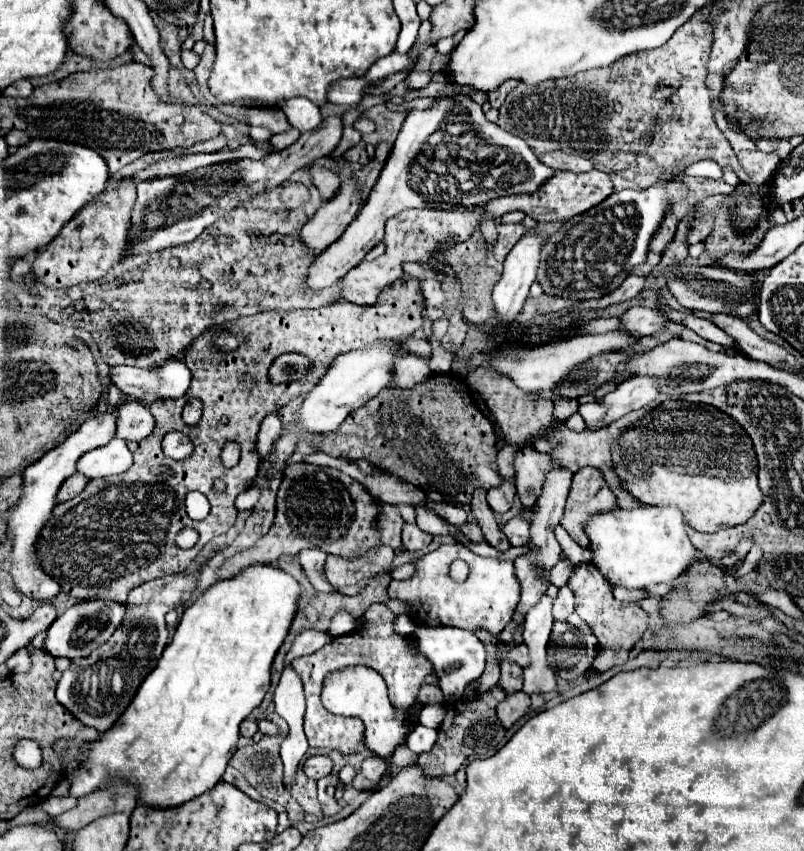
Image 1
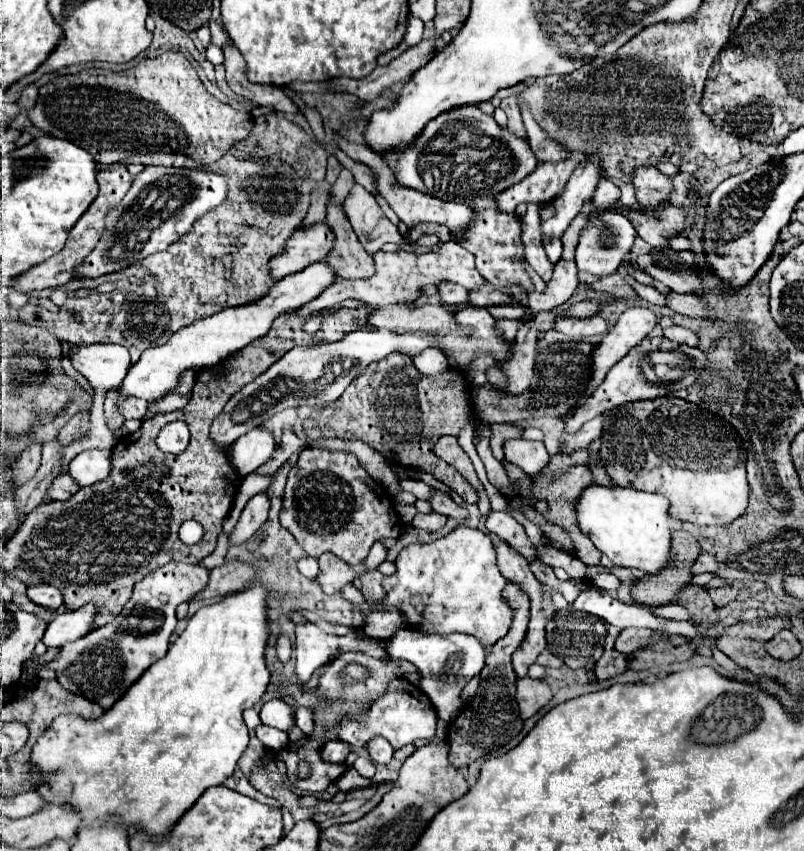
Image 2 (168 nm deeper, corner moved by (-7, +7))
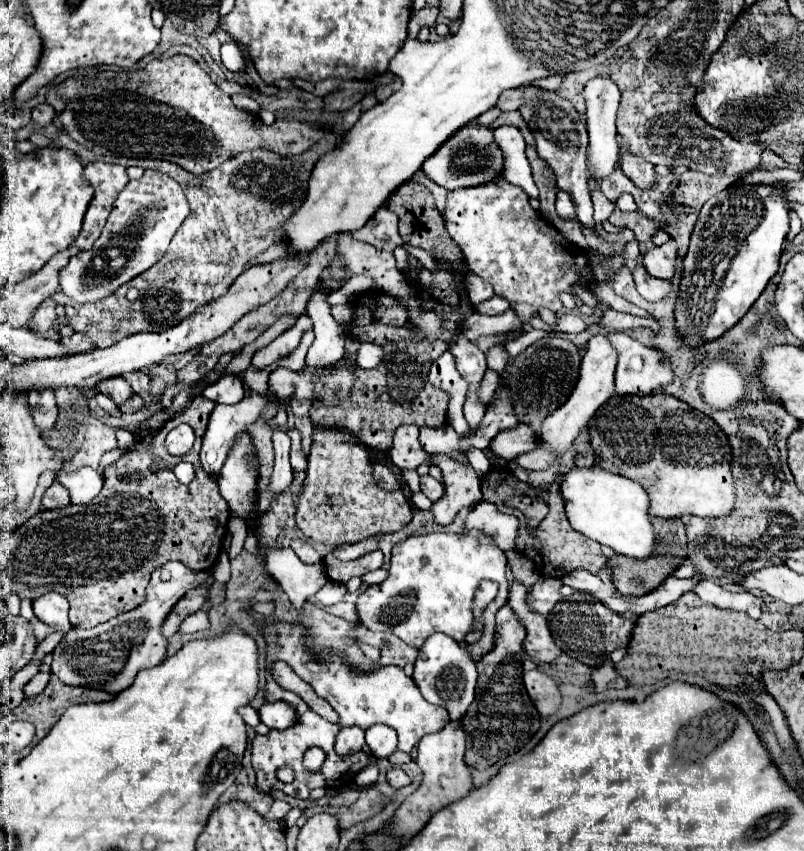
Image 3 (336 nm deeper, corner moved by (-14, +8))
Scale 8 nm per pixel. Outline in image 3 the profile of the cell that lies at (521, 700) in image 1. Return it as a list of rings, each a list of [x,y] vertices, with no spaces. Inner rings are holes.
[[[530,670],[524,672],[524,686],[528,690],[528,696],[532,698],[536,710],[542,716],[550,716],[558,710],[560,706],[560,690],[556,686],[556,682],[540,672],[540,670]]]

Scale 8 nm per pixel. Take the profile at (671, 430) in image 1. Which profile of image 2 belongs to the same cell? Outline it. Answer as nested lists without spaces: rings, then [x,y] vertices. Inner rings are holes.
[[[655,397],[653,401],[633,401],[633,403],[625,403],[621,407],[615,407],[609,415],[609,421],[603,427],[603,435],[601,435],[601,449],[599,449],[599,457],[601,463],[607,471],[607,475],[611,477],[611,481],[615,485],[621,487],[633,487],[639,491],[649,491],[649,493],[659,493],[663,497],[667,497],[669,501],[669,515],[679,519],[679,521],[689,521],[695,525],[727,525],[729,521],[737,519],[745,509],[747,509],[747,497],[749,497],[749,485],[745,481],[745,465],[741,465],[741,439],[737,437],[737,431],[723,419],[715,417],[713,413],[687,403],[683,399],[677,397]]]

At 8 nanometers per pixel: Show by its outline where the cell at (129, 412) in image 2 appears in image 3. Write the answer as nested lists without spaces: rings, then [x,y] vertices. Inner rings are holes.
[[[122,376],[102,380],[102,382],[98,382],[98,384],[96,384],[96,388],[98,388],[102,394],[110,396],[110,398],[114,400],[114,404],[118,404],[118,406],[120,406],[120,404],[124,404],[124,402],[128,402],[128,400],[134,396],[132,386],[130,386]]]

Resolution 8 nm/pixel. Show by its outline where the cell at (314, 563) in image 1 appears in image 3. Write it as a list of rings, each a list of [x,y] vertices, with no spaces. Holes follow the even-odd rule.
[[[296,538],[296,540],[292,540],[290,548],[296,552],[296,556],[298,556],[304,564],[316,564],[316,562],[322,560],[322,556],[314,550],[314,546],[312,546],[308,540]]]

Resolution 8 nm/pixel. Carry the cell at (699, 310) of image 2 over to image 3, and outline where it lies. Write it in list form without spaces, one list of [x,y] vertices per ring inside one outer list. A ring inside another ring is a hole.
[[[640,264],[634,268],[632,276],[634,276],[634,282],[636,282],[636,288],[638,288],[640,296],[646,298],[648,302],[660,302],[660,300],[664,300],[664,298],[670,294],[670,290],[672,290],[672,284],[670,284],[670,282],[656,280],[656,278],[648,276]]]

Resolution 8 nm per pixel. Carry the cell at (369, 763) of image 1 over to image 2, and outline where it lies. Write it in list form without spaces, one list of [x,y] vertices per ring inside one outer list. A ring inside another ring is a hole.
[[[373,737],[367,743],[367,751],[375,763],[389,763],[393,757],[393,747],[385,737]]]

